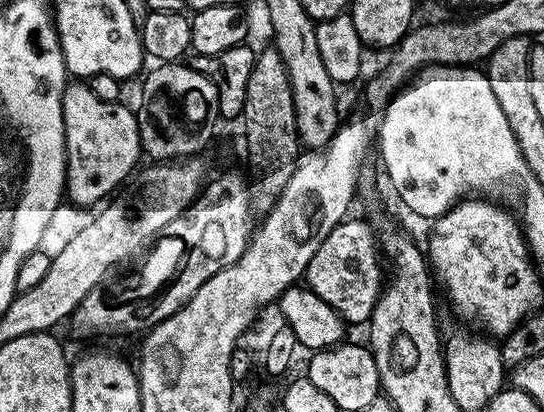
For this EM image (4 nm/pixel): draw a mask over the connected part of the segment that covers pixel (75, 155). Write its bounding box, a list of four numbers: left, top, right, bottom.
[62,81,143,207]

